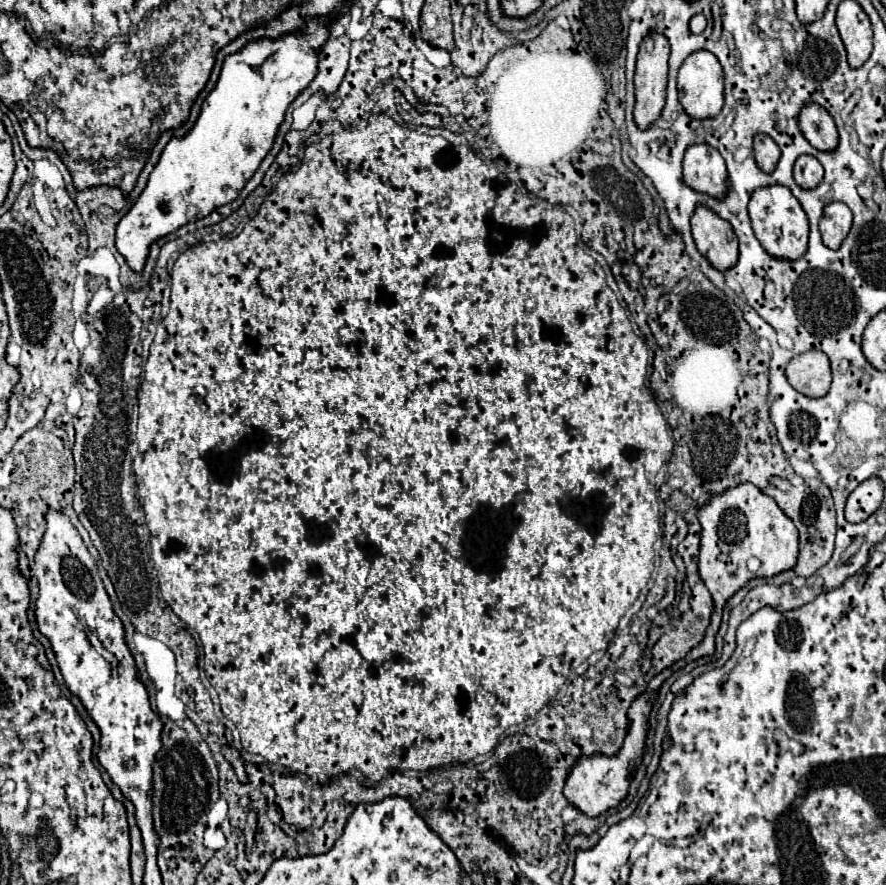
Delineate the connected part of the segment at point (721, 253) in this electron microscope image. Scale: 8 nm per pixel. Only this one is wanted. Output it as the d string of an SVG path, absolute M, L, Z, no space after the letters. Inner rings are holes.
M697 205L691 217L691 233L701 255L721 271L727 271L737 263L737 235L729 221L717 217L711 209Z

